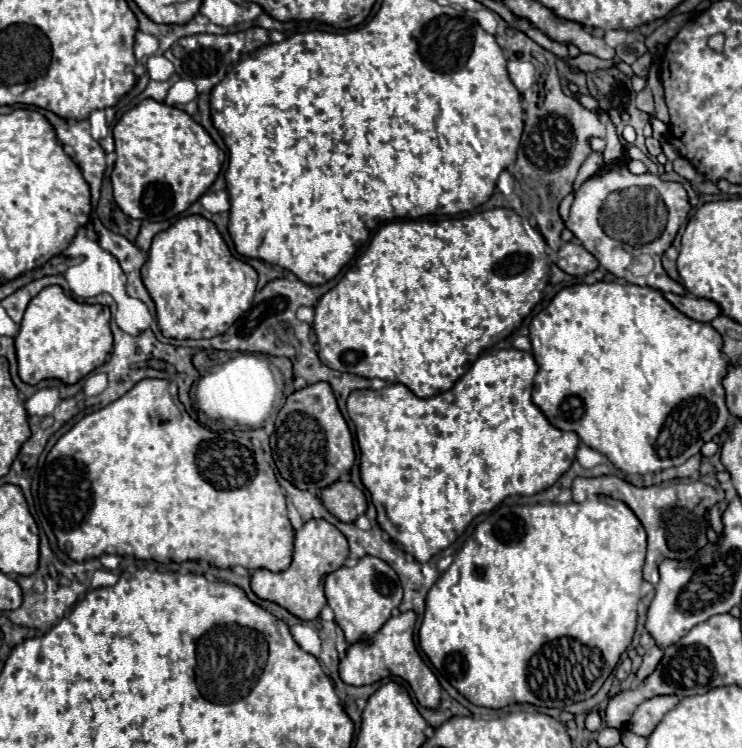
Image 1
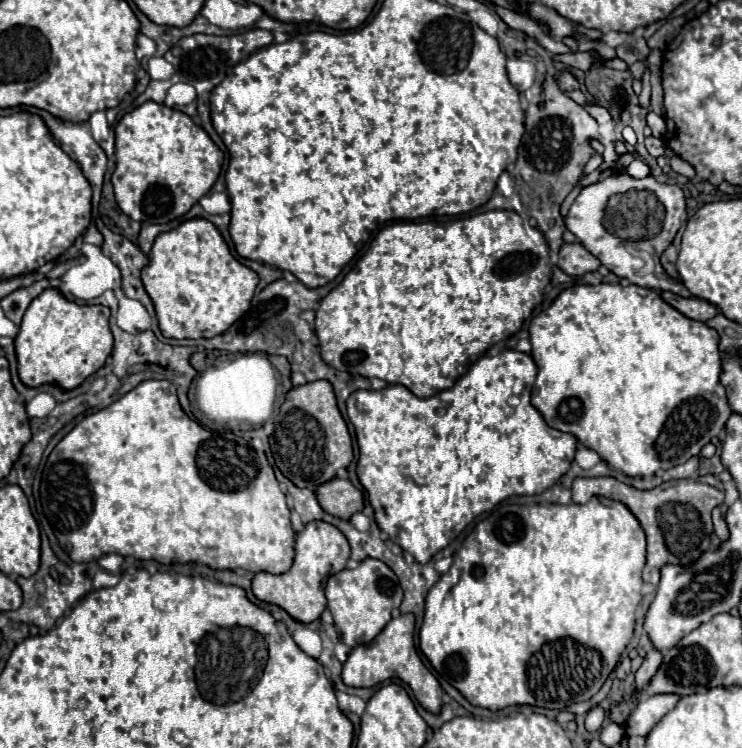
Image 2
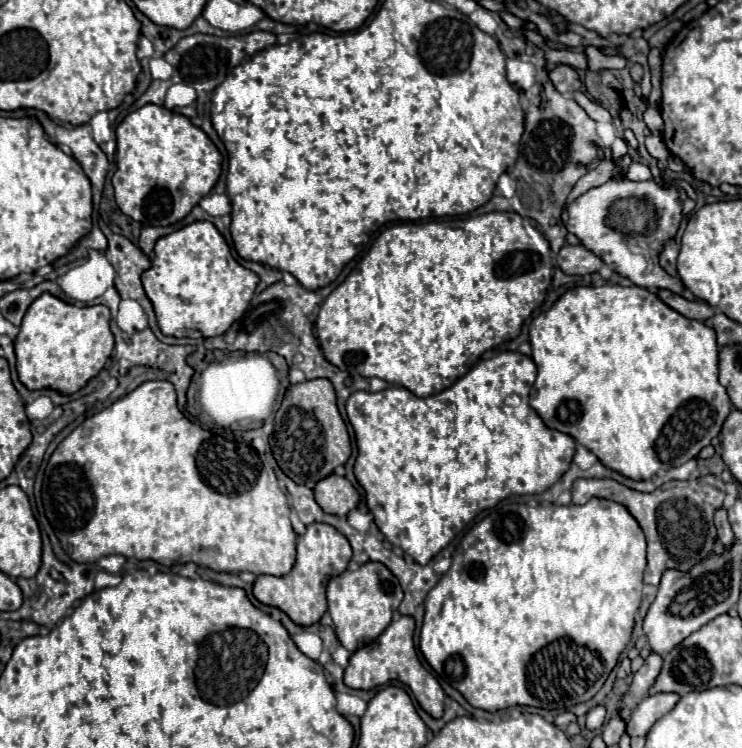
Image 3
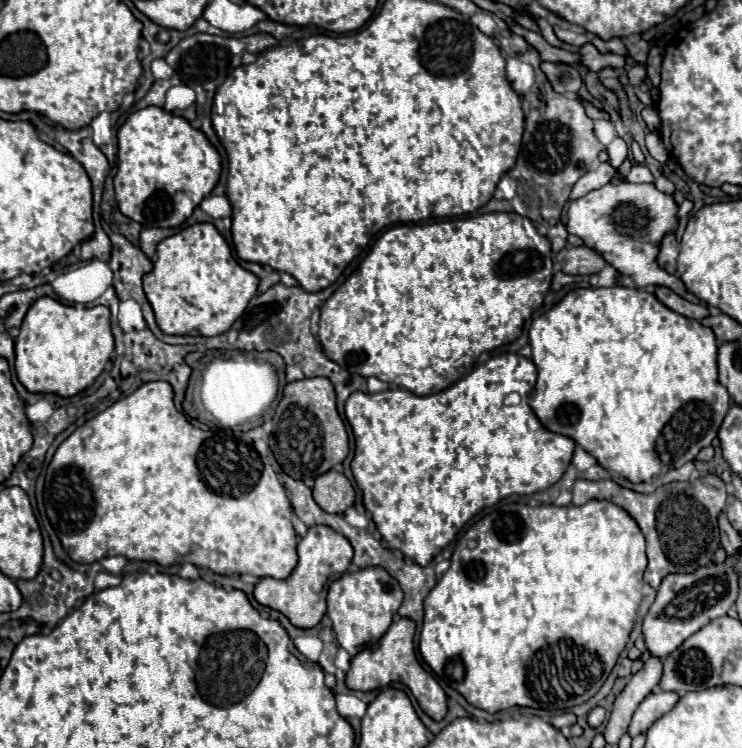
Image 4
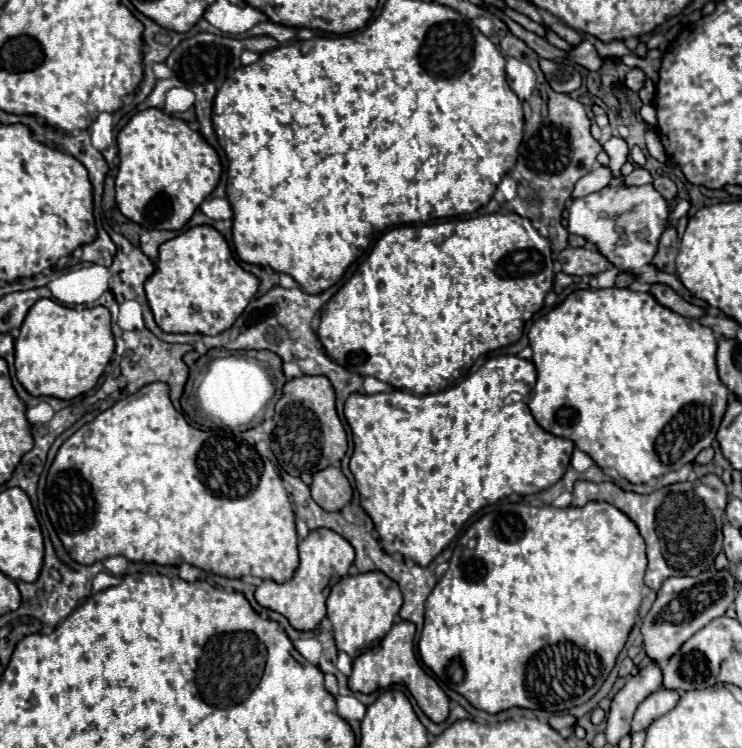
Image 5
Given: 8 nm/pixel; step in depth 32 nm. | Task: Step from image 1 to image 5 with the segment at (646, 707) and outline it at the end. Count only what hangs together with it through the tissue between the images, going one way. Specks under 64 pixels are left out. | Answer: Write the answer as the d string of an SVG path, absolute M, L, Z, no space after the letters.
M660 688L656 690L652 696L648 696L636 710L636 716L632 720L632 732L644 730L650 726L652 720L664 716L666 712L670 712L680 700L680 694L676 690L668 690L668 688Z

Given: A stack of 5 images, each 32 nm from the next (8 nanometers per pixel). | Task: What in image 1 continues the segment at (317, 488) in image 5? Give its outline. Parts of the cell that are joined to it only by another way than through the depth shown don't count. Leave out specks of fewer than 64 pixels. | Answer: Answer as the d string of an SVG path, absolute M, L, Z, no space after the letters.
M336 480L334 484L320 490L320 500L330 514L348 524L366 512L366 496L352 482Z

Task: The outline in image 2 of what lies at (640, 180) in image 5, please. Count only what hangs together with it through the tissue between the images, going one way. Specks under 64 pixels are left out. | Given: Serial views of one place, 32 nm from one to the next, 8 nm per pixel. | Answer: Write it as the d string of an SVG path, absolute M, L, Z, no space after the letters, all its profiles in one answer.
M634 160L634 162L626 168L626 172L628 172L632 178L646 178L646 176L650 176L650 168L648 168L644 162L638 162L638 160Z

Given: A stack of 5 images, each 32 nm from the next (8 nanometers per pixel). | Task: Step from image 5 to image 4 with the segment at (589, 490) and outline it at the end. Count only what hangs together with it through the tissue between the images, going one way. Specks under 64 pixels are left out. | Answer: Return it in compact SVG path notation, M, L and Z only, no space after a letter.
M708 476L696 478L694 482L672 482L652 494L626 490L612 480L576 480L572 488L572 504L582 506L588 500L608 500L624 508L636 520L646 538L648 568L644 582L652 588L658 588L668 574L694 574L698 568L714 562L714 554L720 548L718 516L724 512L726 498L726 484L720 478L712 484Z

